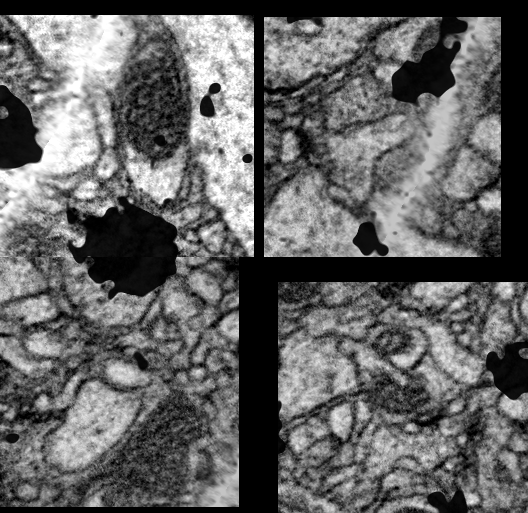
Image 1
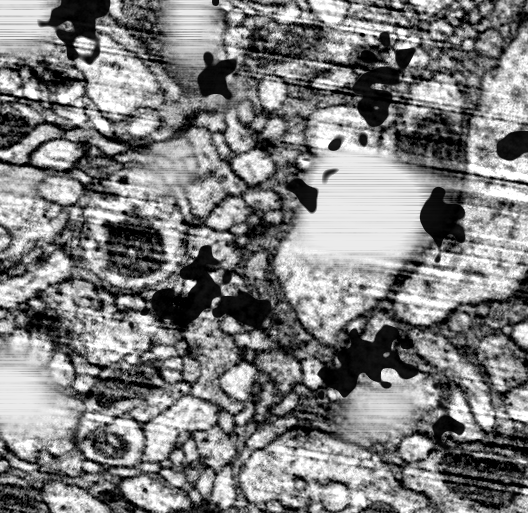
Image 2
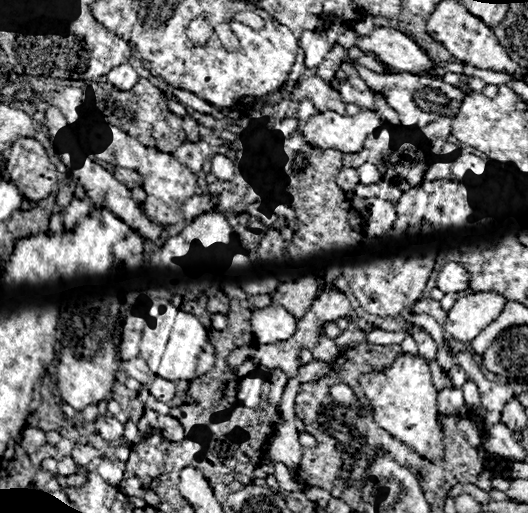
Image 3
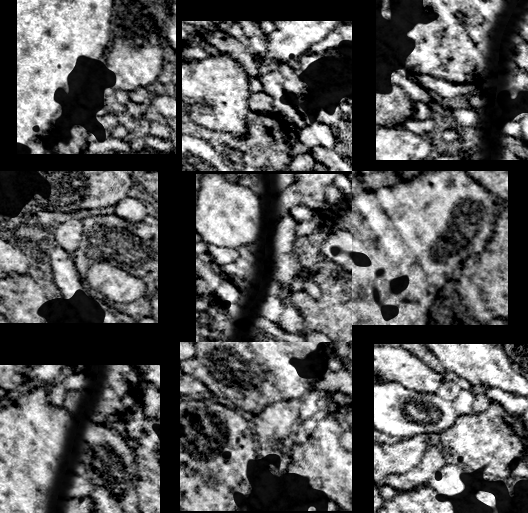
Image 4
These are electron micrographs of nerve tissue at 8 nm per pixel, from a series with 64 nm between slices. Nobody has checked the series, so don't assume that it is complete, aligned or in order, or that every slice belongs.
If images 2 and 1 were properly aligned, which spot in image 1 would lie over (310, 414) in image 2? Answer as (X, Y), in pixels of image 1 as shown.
(284, 105)

